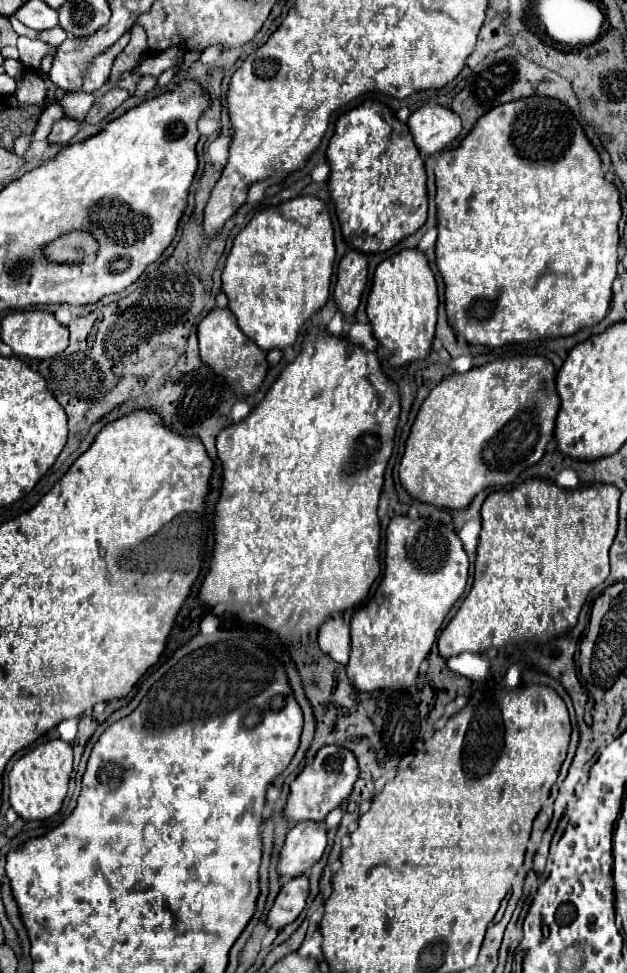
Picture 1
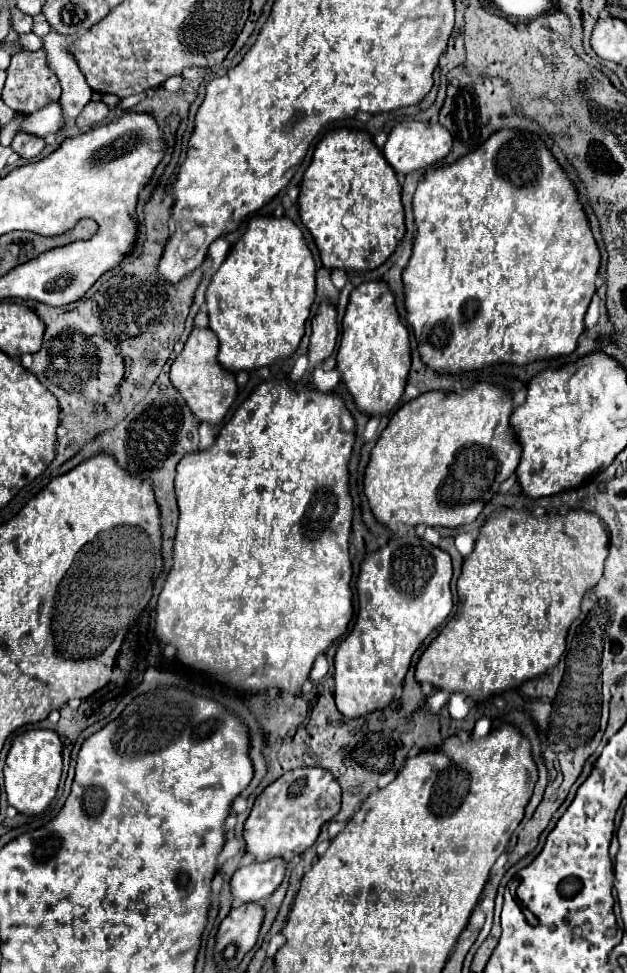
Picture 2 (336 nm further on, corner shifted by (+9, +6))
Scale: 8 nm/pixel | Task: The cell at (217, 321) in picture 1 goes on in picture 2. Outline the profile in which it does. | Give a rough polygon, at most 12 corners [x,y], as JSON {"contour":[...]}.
{"contour":[[194,328],[170,366],[200,422],[218,426],[238,390],[216,334]]}

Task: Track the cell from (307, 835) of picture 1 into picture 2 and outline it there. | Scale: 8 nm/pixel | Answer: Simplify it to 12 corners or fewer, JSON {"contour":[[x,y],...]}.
{"contour":[[284,860],[252,862],[230,878],[234,902],[264,902],[284,878]]}

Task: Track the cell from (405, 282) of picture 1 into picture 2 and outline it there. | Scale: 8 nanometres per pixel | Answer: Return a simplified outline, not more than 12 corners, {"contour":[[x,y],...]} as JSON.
{"contour":[[386,282],[350,294],[336,368],[362,414],[400,402],[408,330]]}

